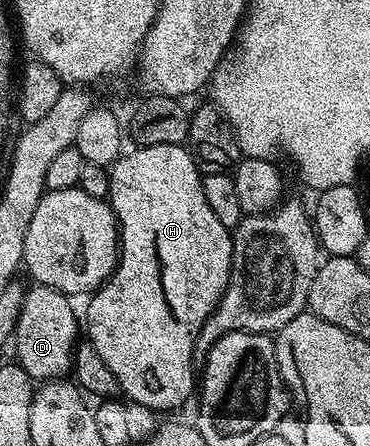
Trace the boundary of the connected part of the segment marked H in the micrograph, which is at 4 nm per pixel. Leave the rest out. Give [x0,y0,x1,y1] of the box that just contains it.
[83,144,233,410]

